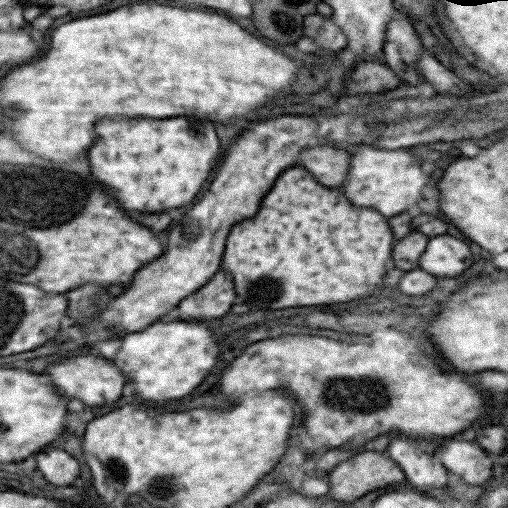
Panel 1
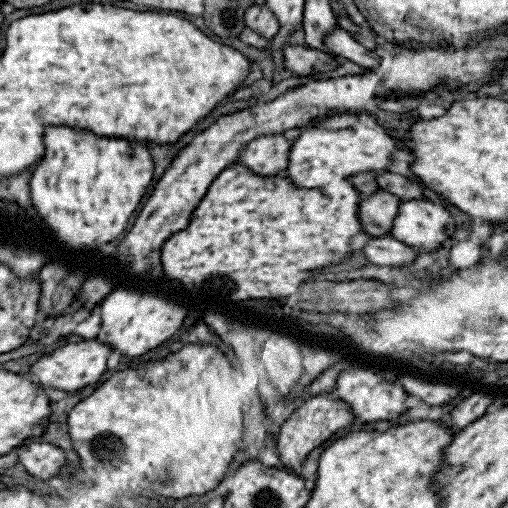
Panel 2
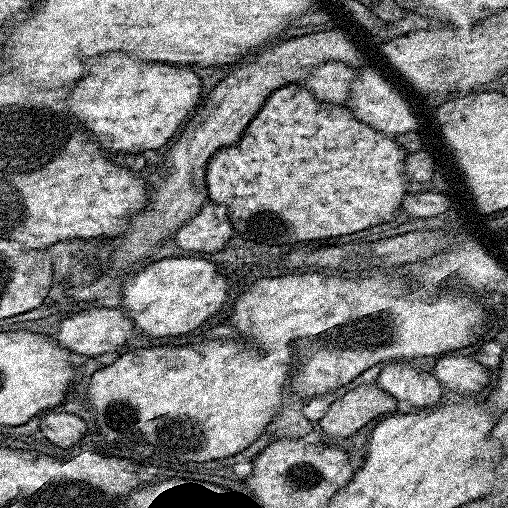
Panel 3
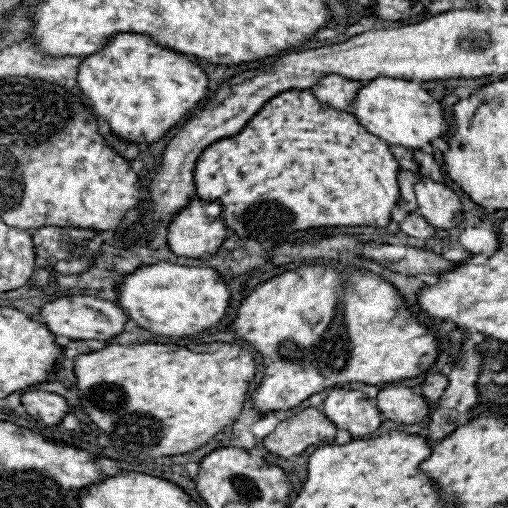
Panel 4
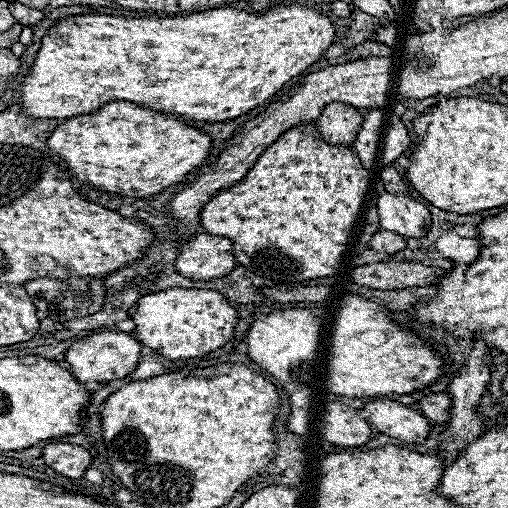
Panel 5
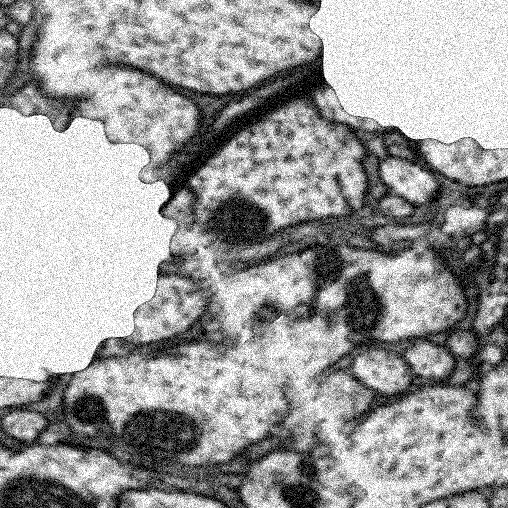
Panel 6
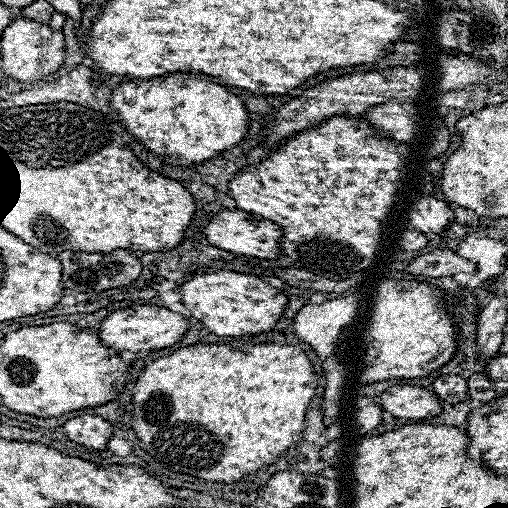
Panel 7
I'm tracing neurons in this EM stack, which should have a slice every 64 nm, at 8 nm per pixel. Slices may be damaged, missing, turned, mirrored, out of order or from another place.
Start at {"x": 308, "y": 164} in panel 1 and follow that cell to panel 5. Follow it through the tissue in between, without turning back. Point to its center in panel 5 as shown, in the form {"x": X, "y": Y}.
{"x": 341, "y": 125}

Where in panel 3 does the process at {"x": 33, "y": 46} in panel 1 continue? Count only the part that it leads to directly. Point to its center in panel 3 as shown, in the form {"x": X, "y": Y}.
{"x": 0, "y": 3}

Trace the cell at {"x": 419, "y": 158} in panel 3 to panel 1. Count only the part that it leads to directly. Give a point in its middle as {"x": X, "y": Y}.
{"x": 406, "y": 254}

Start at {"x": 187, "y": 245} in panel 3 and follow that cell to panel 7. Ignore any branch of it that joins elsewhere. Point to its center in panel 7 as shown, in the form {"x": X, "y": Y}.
{"x": 244, "y": 234}

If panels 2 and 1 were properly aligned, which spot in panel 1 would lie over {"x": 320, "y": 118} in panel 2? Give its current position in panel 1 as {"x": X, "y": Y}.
{"x": 386, "y": 135}

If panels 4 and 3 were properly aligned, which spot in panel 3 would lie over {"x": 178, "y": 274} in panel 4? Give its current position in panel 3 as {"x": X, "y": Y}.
{"x": 181, "y": 267}

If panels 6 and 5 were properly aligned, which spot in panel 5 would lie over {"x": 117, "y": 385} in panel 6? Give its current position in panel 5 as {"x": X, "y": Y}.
{"x": 159, "y": 412}

